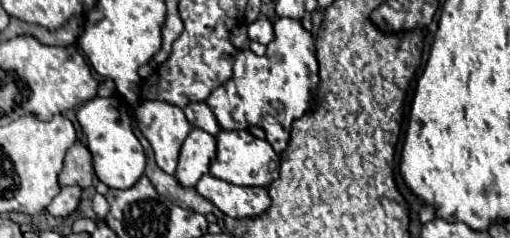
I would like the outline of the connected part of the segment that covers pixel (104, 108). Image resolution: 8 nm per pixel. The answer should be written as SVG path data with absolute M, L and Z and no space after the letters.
M122 97L90 99L78 107L76 117L78 117L78 123L80 123L86 139L88 139L88 151L92 153L96 177L112 189L128 189L144 173L146 157L144 157L144 149L142 149L138 137L132 131L130 107L126 103L114 103L114 101L124 101L124 99Z

